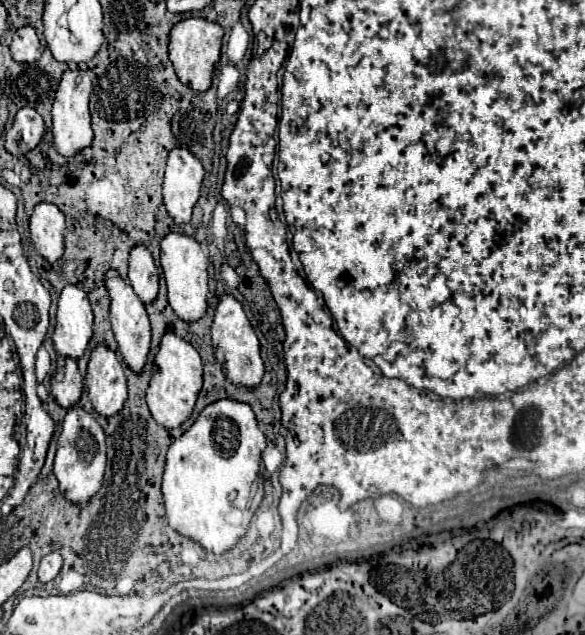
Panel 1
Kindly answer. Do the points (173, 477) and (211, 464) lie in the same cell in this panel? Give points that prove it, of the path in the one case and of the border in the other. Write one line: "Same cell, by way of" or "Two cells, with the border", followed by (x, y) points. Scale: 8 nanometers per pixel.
Same cell, by way of (172, 476), (195, 477)

